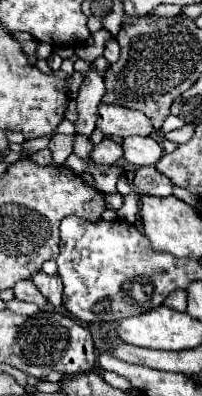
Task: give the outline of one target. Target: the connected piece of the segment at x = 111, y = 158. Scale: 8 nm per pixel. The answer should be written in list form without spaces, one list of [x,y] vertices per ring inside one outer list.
[[[103,138],[97,146],[93,146],[89,158],[95,164],[115,164],[123,158],[123,148],[117,142],[113,142],[111,138]]]

